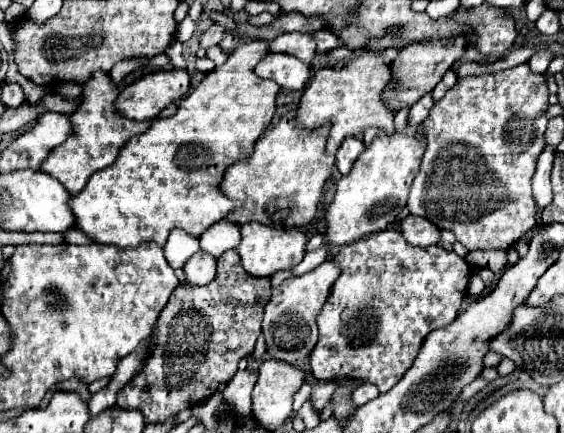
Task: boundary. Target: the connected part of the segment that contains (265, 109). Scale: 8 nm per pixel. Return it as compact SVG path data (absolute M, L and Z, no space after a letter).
M247 41L239 45L229 53L221 67L209 71L199 85L179 101L175 115L165 119L157 117L151 121L151 127L145 133L131 137L121 147L117 161L93 173L83 191L69 199L69 209L75 215L75 227L97 245L117 245L127 249L137 247L143 241L155 241L163 247L171 229L179 227L189 235L199 237L209 225L217 223L231 209L239 207L239 203L229 201L219 191L219 181L225 167L251 155L255 141L267 129L275 113L275 97L279 91L277 83L263 81L253 75L253 67L263 53L267 53L267 41Z

